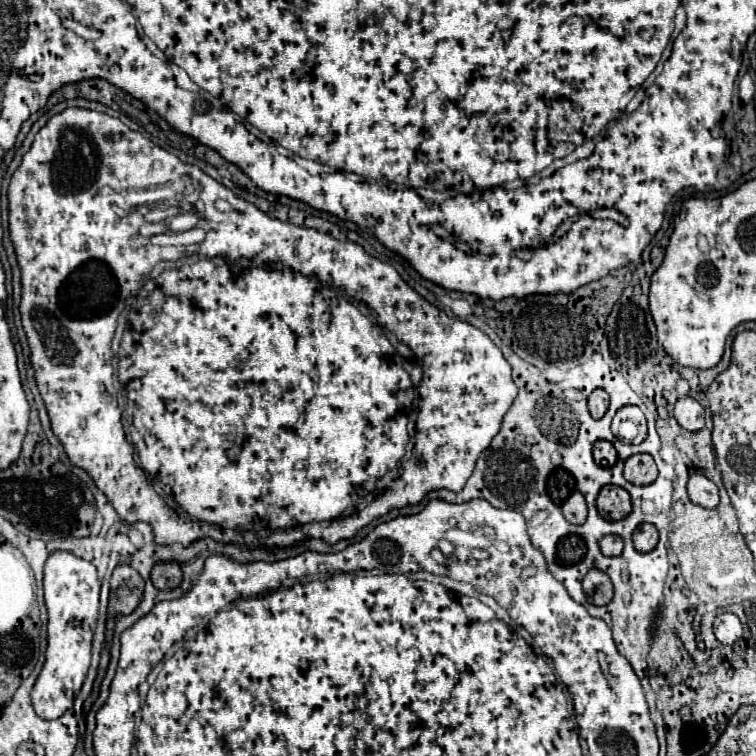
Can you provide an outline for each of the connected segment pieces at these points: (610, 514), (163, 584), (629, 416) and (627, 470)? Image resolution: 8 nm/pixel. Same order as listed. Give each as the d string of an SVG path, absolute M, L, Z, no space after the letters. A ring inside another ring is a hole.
M606 485L600 491L596 505L598 505L598 513L606 521L620 521L630 515L630 495L628 491L616 485Z
M156 563L152 569L152 583L160 591L170 591L180 587L182 583L182 571L178 563Z
M628 405L628 407L622 407L622 409L614 415L614 419L612 419L612 433L614 433L616 437L618 437L618 429L620 429L620 423L622 423L622 421L632 421L632 423L638 427L636 437L632 439L634 445L638 445L638 443L642 443L642 441L646 439L646 417L644 417L644 413L642 413L638 407Z
M632 455L624 463L624 479L634 485L650 485L656 481L658 469L650 455Z

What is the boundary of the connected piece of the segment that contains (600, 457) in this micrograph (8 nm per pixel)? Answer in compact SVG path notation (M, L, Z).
M596 441L594 443L594 461L600 467L612 467L618 461L618 453L610 441Z

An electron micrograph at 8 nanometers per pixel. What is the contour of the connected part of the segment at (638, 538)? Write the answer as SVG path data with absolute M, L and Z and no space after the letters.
M644 523L634 531L632 541L634 541L634 549L638 553L650 553L658 545L658 531L650 523Z

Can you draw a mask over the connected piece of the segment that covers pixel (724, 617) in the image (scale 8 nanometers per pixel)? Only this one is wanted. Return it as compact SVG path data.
M720 613L714 619L714 635L722 645L732 645L742 637L742 623L734 613Z

